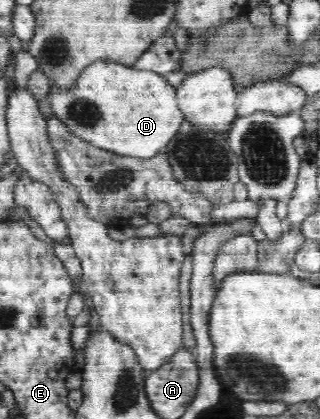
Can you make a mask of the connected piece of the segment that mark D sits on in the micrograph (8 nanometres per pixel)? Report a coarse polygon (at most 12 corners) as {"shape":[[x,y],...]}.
{"shape":[[97,60],[53,115],[71,134],[150,159],[184,114],[161,73]]}

